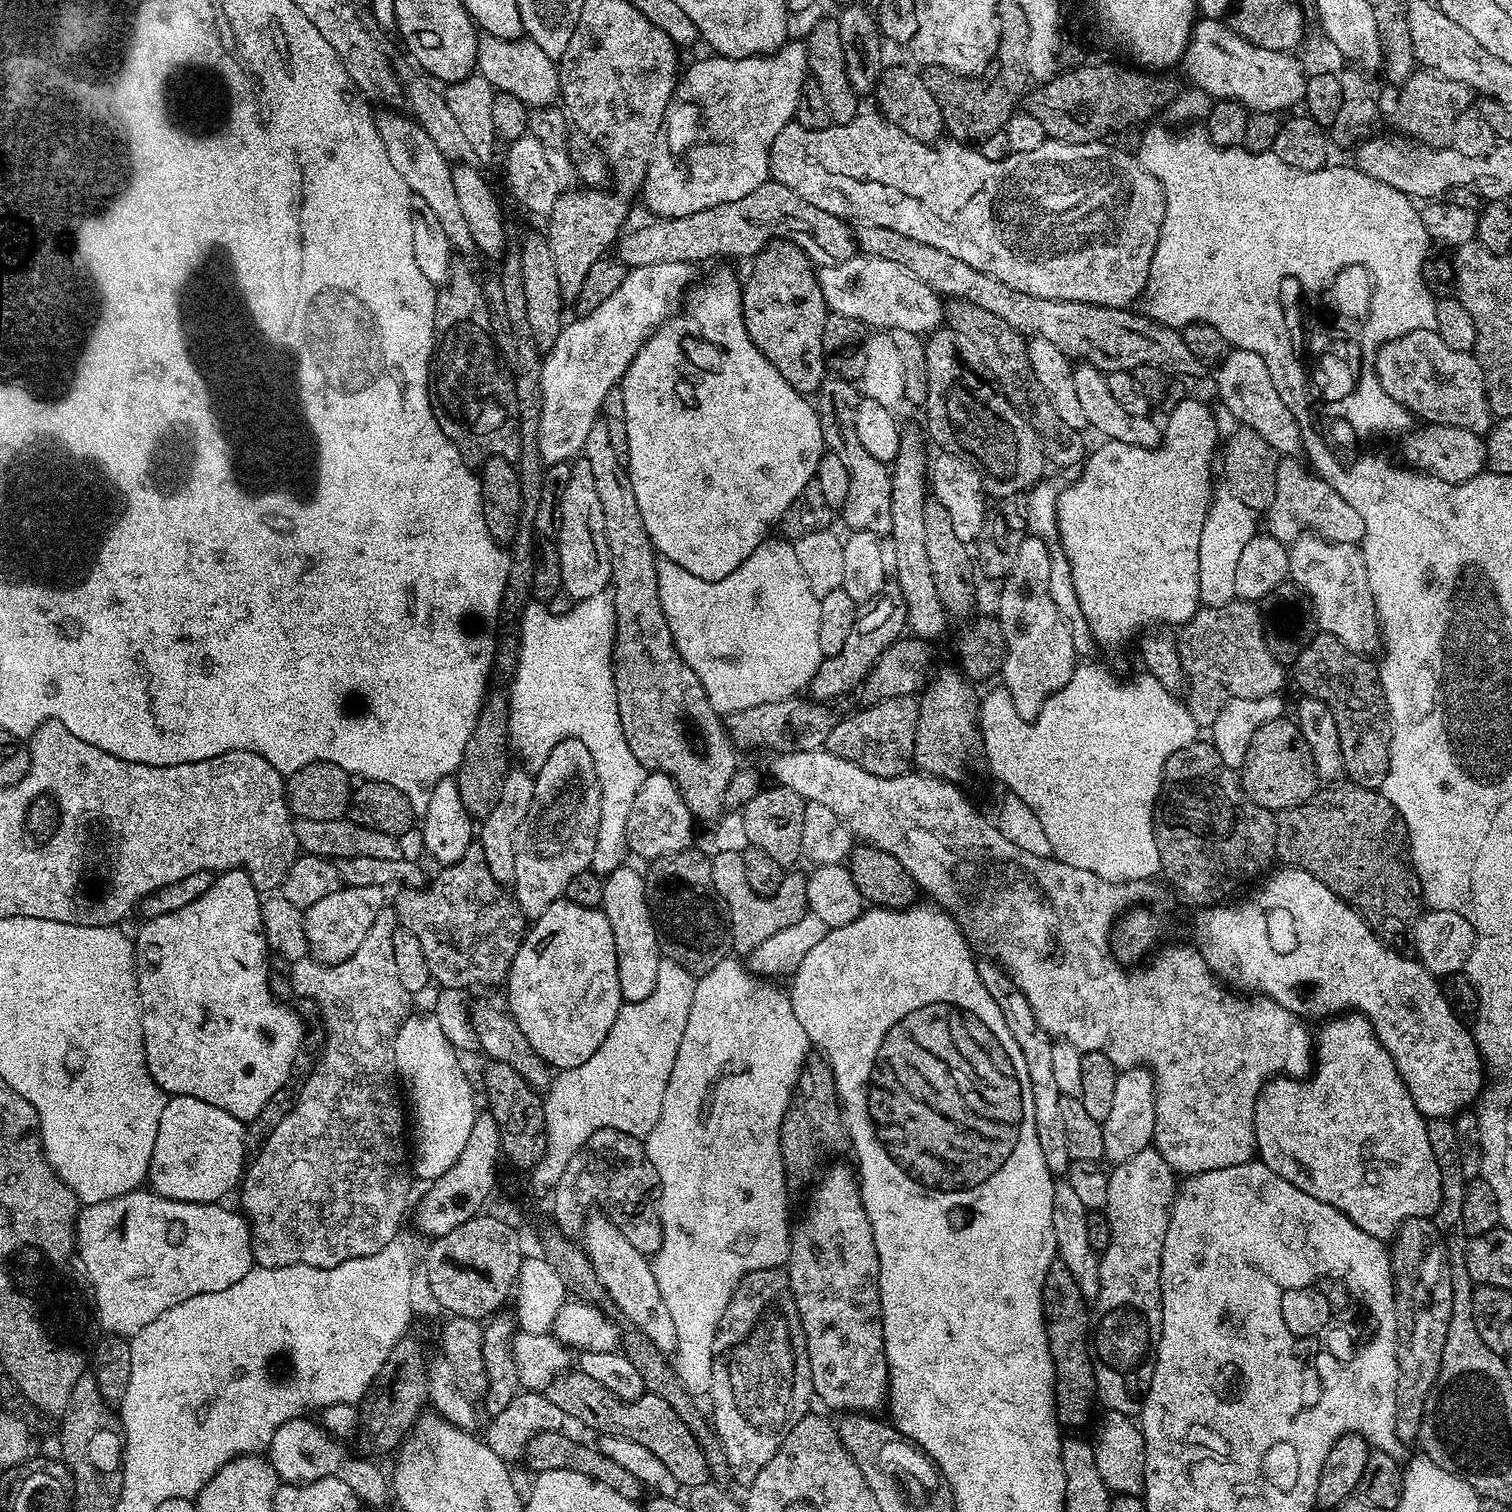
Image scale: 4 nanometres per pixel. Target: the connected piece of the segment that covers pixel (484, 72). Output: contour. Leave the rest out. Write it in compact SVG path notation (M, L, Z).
M481 35L476 41L475 71L492 84L496 92L514 94L529 109L546 108L560 100L560 70L557 61L543 53L533 40L507 40Z

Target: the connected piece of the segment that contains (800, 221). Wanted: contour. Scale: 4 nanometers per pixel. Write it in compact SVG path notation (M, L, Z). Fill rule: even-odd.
M768 179L758 190L750 190L746 198L738 198L738 202L722 202L722 206L710 206L710 210L698 210L698 214L686 214L686 218L659 218L644 224L637 232L625 231L619 237L618 259L629 269L638 266L658 266L658 262L682 262L691 265L692 260L712 260L715 256L748 256L755 257L758 251L756 232L768 236L764 238L783 238L803 248L809 260L816 266L831 266L846 262L851 256L857 255L858 244L851 232L849 221L840 220L834 214L826 214L826 210L818 210L818 206L810 206L806 198L798 198L790 186L782 186L777 180Z

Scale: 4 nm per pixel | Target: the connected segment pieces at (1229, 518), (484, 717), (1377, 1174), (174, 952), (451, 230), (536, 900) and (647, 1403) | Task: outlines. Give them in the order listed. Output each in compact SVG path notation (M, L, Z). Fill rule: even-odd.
M1232 491L1215 493L1208 506L1206 520L1202 526L1202 536L1198 546L1198 588L1203 607L1217 608L1235 599L1235 569L1239 555L1250 538L1257 535L1257 515Z
M493 695L485 699L484 705L466 742L462 762L459 764L454 779L461 795L462 806L474 820L483 820L490 814L501 798L502 782L510 771L508 764L510 737L508 735L508 698Z
M1341 1014L1329 1019L1328 1024L1321 1030L1320 1036L1314 1040L1314 1067L1307 1078L1289 1078L1285 1075L1275 1077L1264 1085L1256 1099L1256 1151L1259 1163L1274 1174L1281 1176L1286 1182L1298 1186L1306 1194L1318 1198L1318 1202L1326 1202L1334 1206L1354 1226L1358 1226L1366 1234L1374 1238L1388 1242L1396 1235L1396 1229L1410 1218L1419 1216L1435 1217L1438 1206L1442 1202L1442 1174L1440 1173L1440 1161L1436 1159L1434 1150L1430 1150L1430 1134L1428 1133L1428 1120L1420 1113L1418 1106L1414 1106L1414 1098L1410 1098L1410 1090L1406 1082L1398 1074L1398 1066L1394 1066L1394 1058L1382 1046L1382 1042L1376 1037L1367 1016L1359 1014Z
M232 868L221 872L213 879L211 886L194 902L174 910L170 914L162 914L153 920L141 923L140 933L134 936L136 954L136 985L140 991L140 1017L142 1018L142 1038L144 1039L144 1064L150 1070L152 1081L169 1097L189 1096L202 1102L210 1102L210 1106L218 1106L218 1110L226 1110L226 1114L234 1114L234 1118L245 1122L256 1120L264 1112L264 1107L284 1088L284 1083L292 1076L292 1067L296 1064L296 1055L300 1052L300 1043L304 1040L304 1024L296 1012L291 1012L284 1004L279 1004L272 997L272 988L268 985L268 958L270 951L264 937L264 919L262 918L262 896L254 886L254 882L241 868Z
M384 112L376 116L376 129L382 138L382 146L386 146L390 163L394 165L394 170L398 170L398 174L402 174L402 182L406 182L409 192L413 196L420 196L422 202L426 202L426 206L434 210L438 223L441 224L442 230L446 230L446 238L453 249L457 253L468 251L471 253L474 248L472 235L470 226L466 226L466 218L462 218L462 209L458 206L452 177L453 165L438 147L434 146L434 142L430 140L420 123L407 115L404 116L399 116L396 112Z
M563 740L550 750L546 762L535 769L534 798L530 802L530 810L522 822L516 835L514 850L514 895L522 914L529 921L534 921L546 914L554 901L561 899L574 874L589 871L594 858L594 842L600 825L600 787L598 774L594 770L594 758L590 758L590 750L581 740Z
M569 1370L550 1381L546 1395L550 1398L550 1402L554 1402L554 1406L558 1406L558 1410L564 1412L569 1421L577 1420L578 1423L593 1428L600 1436L630 1438L630 1442L638 1442L642 1446L646 1446L646 1450L652 1451L656 1457L662 1458L662 1462L666 1462L670 1474L674 1474L674 1478L678 1478L681 1489L687 1490L709 1483L706 1454L702 1454L702 1450L698 1446L694 1434L690 1434L686 1422L682 1422L682 1418L678 1418L675 1410L668 1403L662 1402L662 1398L645 1394L639 1396L637 1400L623 1400L610 1394L610 1390L606 1390L606 1386L602 1386L602 1382L594 1382L594 1378L590 1378L590 1374L579 1370Z

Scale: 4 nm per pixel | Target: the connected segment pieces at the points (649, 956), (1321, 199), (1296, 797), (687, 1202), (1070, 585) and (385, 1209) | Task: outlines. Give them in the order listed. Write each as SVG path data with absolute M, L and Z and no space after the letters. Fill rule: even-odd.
M621 866L603 877L602 910L614 930L614 950L618 954L618 986L627 1003L640 1003L653 993L661 959L656 927L648 909L644 878L639 871Z
M1152 128L1140 140L1138 159L1143 168L1158 178L1164 191L1162 228L1154 258L1150 262L1146 289L1147 315L1156 323L1177 330L1183 329L1185 324L1209 324L1222 334L1225 345L1258 354L1262 362L1266 362L1266 370L1270 370L1270 378L1288 408L1296 408L1296 404L1300 404L1300 364L1296 364L1296 360L1300 360L1300 348L1304 348L1304 344L1300 344L1300 324L1312 324L1312 328L1324 328L1324 324L1328 324L1328 336L1337 342L1343 341L1345 336L1348 340L1361 340L1364 344L1372 345L1393 340L1419 328L1435 329L1437 297L1432 295L1420 273L1424 258L1430 252L1428 231L1422 226L1417 205L1403 192L1394 190L1394 186L1386 186L1386 182L1378 182L1354 166L1325 166L1307 172L1286 166L1286 162L1282 162L1282 158L1278 158L1273 151L1252 153L1243 146L1219 148L1208 140L1203 131L1184 132L1181 136L1175 136L1164 128Z
M1292 718L1266 722L1266 726L1255 732L1246 750L1246 762L1238 769L1238 775L1248 797L1273 814L1302 806L1318 791L1318 777L1314 770L1314 758L1310 758L1310 746L1306 746L1300 725Z
M735 958L718 962L708 972L696 980L693 1001L690 1005L689 1018L686 1021L685 1034L682 1036L678 1054L674 1060L674 1070L670 1070L670 1078L666 1082L666 1094L662 1094L662 1114L658 1114L658 1122L654 1122L654 1130L643 1141L650 1162L654 1162L654 1170L658 1170L660 1179L660 1195L658 1207L662 1222L662 1246L651 1257L654 1270L654 1282L658 1282L658 1290L662 1290L662 1302L666 1302L666 1310L670 1310L670 1318L674 1318L676 1331L676 1350L674 1367L678 1378L686 1386L693 1397L707 1397L712 1391L712 1351L718 1326L722 1322L722 1314L726 1314L726 1306L738 1286L738 1282L746 1274L754 1270L770 1270L784 1268L790 1254L790 1219L788 1220L788 1195L790 1189L784 1175L782 1150L780 1149L780 1127L786 1114L793 1092L801 1083L800 1071L804 1068L804 1055L810 1049L810 1041L806 1030L798 1018L794 1018L792 997L787 991L775 988L775 983L765 982L748 971L743 963Z
M1042 478L1030 489L1030 495L1027 497L1026 503L1026 519L1028 522L1028 532L1033 536L1037 536L1040 540L1049 542L1048 553L1050 554L1050 598L1054 598L1054 606L1058 606L1058 610L1062 614L1062 618L1068 623L1070 634L1074 638L1074 650L1077 657L1088 658L1094 649L1094 641L1091 632L1088 631L1088 623L1082 614L1082 610L1078 606L1078 594L1074 594L1074 578L1070 574L1070 566L1066 554L1060 545L1060 531L1056 522L1056 499L1060 497L1061 485L1056 485L1049 478Z
M385 906L378 910L374 922L370 926L366 938L362 938L362 946L350 954L340 964L325 966L311 958L294 961L288 969L288 980L292 983L292 992L304 1000L316 1004L320 1011L320 1020L324 1023L324 1053L316 1064L316 1069L308 1076L296 1105L277 1122L272 1128L272 1133L264 1140L260 1153L251 1157L246 1171L238 1185L239 1207L246 1217L248 1227L252 1229L252 1258L259 1267L277 1268L278 1266L314 1266L315 1268L333 1268L347 1260L362 1258L370 1254L378 1254L378 1250L385 1248L391 1240L401 1235L400 1223L404 1220L404 1211L408 1208L408 1195L412 1192L413 1173L410 1171L410 1156L404 1153L404 1136L406 1140L406 1108L402 1103L402 1088L396 1075L394 1062L394 1038L402 1026L402 1022L410 1015L408 1008L413 997L402 986L398 979L398 969L394 966L394 934L398 925L396 922L395 907Z

